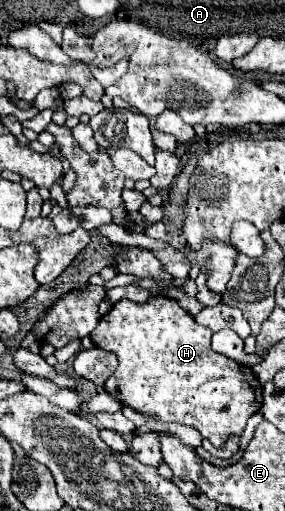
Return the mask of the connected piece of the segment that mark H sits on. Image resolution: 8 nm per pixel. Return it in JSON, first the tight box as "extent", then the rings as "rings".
{"extent":[90,296,262,446],"rings":[[[150,296],[146,302],[132,302],[126,298],[116,302],[112,310],[100,318],[90,338],[98,348],[118,356],[120,364],[104,384],[110,396],[136,410],[138,414],[154,416],[162,422],[190,424],[202,434],[202,438],[210,440],[214,446],[220,446],[228,434],[242,434],[248,418],[260,410],[262,384],[248,366],[242,366],[228,356],[214,352],[210,348],[210,334],[212,332],[204,326],[198,326],[194,318],[178,306],[176,300]]]}

